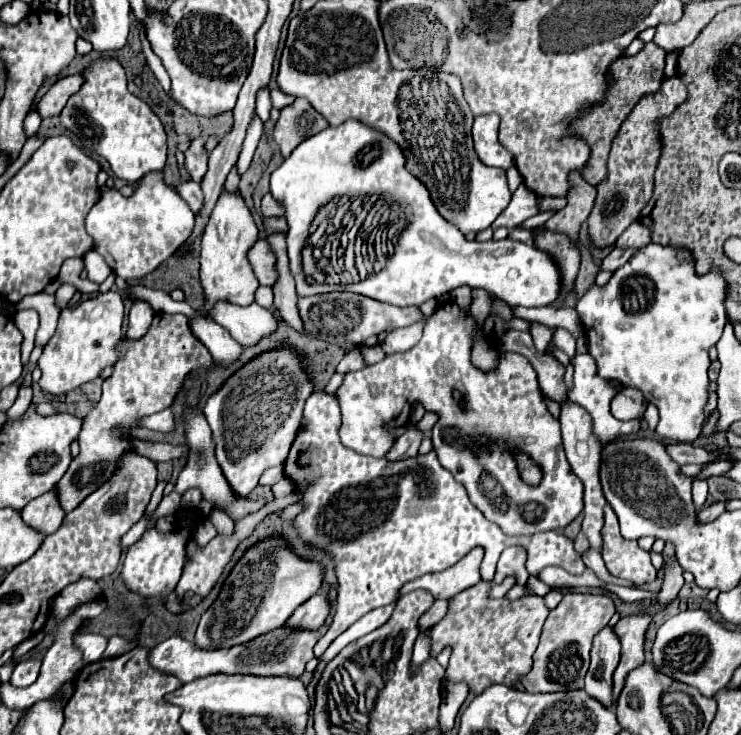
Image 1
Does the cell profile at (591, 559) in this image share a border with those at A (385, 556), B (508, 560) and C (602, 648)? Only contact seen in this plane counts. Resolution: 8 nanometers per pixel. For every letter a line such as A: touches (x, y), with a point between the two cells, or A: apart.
A: touches (583, 561)
B: apart
C: apart

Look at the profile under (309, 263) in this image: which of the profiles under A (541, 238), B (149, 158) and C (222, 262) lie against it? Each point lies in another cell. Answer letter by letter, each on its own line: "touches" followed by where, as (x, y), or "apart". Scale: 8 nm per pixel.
A: touches (553, 261)
B: apart
C: apart

